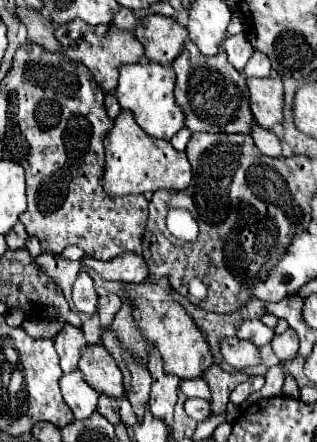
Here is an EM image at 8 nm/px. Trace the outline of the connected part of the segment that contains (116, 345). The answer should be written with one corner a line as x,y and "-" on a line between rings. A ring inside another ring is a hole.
110,328
104,330
102,338
104,338
102,346
114,356
120,372
124,374
126,396
128,396
134,412
138,414
138,418
142,418
142,414
146,412
146,406
148,406
148,398
150,398
150,384
152,384
150,372
132,360
132,356
120,346
120,342
116,340
116,334

